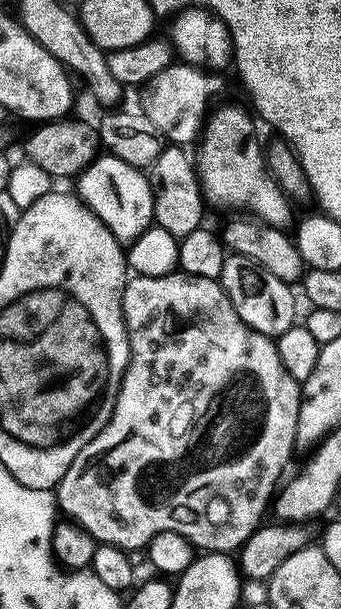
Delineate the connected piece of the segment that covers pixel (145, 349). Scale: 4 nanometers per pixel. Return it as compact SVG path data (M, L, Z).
M173 272L166 276L129 277L124 283L122 296L124 326L128 330L128 367L120 389L115 391L116 408L106 428L98 432L78 456L74 464L62 476L59 486L55 487L56 504L59 513L65 519L80 526L97 543L105 546L117 546L125 552L147 547L148 541L158 532L178 532L186 536L200 552L236 552L261 525L264 510L269 509L278 490L280 477L292 458L292 450L297 449L296 429L298 428L298 408L300 407L301 383L286 372L278 356L275 341L262 332L254 332L234 312L226 292L214 278L190 276L183 272Z

